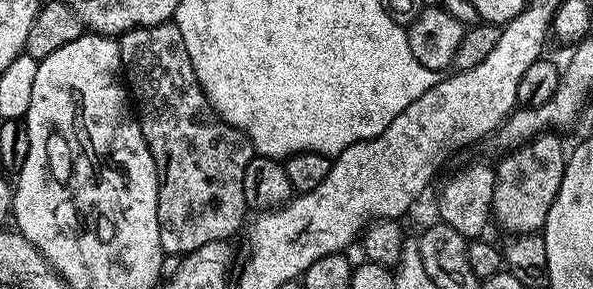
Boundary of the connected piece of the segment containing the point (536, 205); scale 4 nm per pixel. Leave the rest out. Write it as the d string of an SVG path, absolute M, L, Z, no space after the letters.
M541 131L520 142L501 162L495 165L495 191L493 192L492 216L512 234L536 233L544 230L545 220L551 211L551 203L555 203L555 195L559 195L559 187L563 183L565 163L567 160L567 145L556 137L556 132Z

